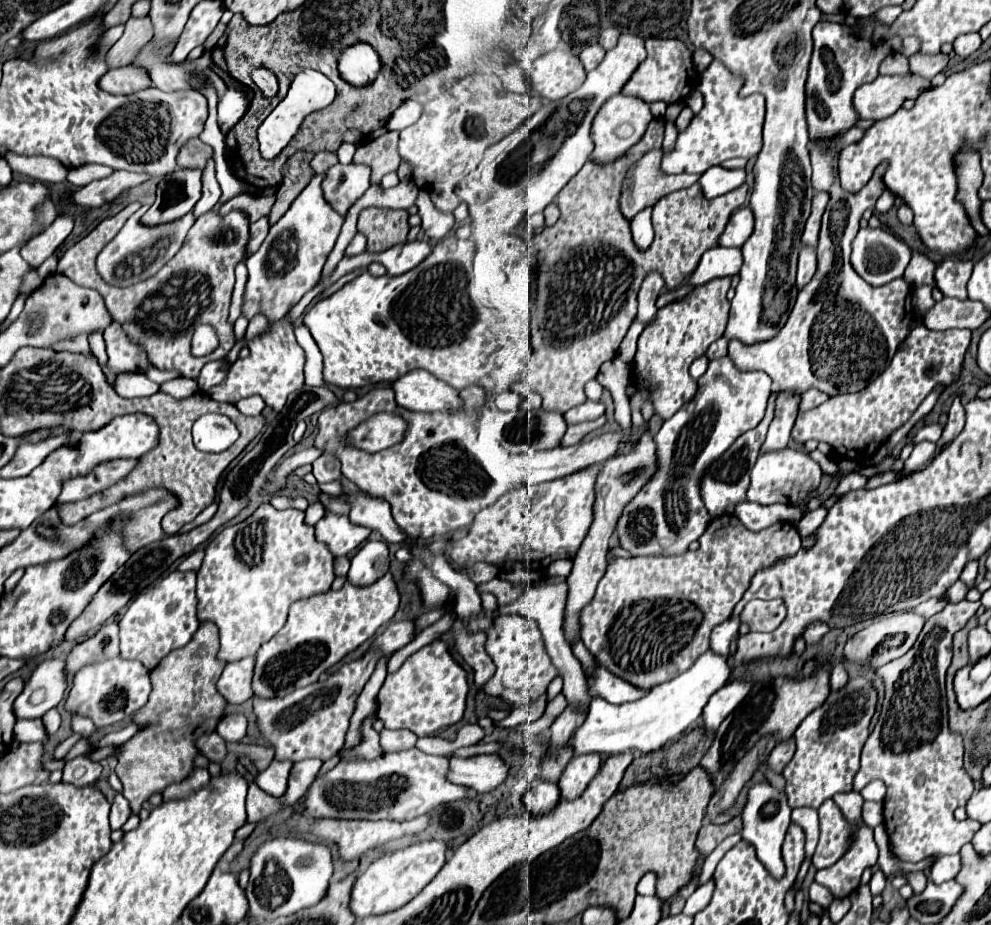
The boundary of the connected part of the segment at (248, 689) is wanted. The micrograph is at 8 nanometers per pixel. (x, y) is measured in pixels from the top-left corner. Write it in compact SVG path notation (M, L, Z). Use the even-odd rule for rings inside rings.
M244 657L240 661L228 663L220 681L218 691L226 697L228 703L238 705L254 695L252 691L252 675L254 675L254 657Z

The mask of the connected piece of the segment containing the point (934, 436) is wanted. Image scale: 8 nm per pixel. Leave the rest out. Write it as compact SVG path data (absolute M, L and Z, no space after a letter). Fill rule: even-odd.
M928 423L928 425L924 425L916 435L914 435L914 443L918 443L918 441L938 441L940 439L940 435L942 435L942 427L938 425L938 423Z

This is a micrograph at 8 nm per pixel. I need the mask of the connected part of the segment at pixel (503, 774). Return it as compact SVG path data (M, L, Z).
M478 755L470 759L450 757L450 781L472 787L478 793L496 789L508 777L508 765L498 755Z

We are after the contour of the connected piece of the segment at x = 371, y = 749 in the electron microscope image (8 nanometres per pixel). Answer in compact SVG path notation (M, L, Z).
M366 717L360 725L360 743L354 745L352 749L342 749L340 751L340 761L346 759L376 759L384 751L380 747L380 735L372 727L372 719Z

